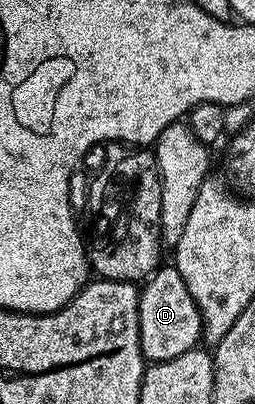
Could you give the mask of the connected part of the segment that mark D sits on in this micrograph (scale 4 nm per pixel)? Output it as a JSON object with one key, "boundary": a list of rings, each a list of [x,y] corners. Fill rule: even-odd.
{"boundary":[[[163,265],[142,284],[139,293],[139,336],[144,360],[164,363],[181,353],[196,350],[203,337],[201,313],[185,289],[181,273],[173,265]]]}

